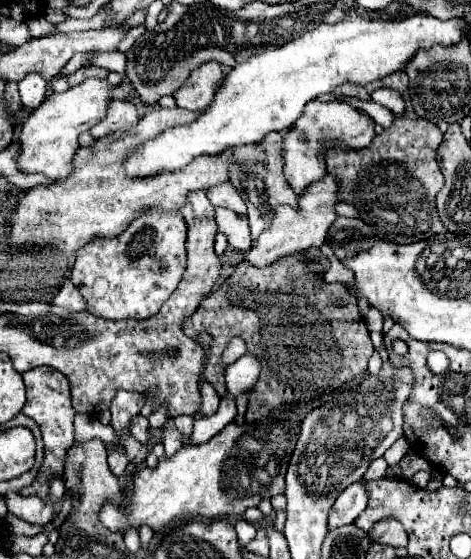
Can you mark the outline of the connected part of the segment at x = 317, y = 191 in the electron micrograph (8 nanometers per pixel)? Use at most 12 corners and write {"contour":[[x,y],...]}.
{"contour":[[337,180],[273,208],[269,228],[239,260],[265,268],[319,248],[337,216]]}

